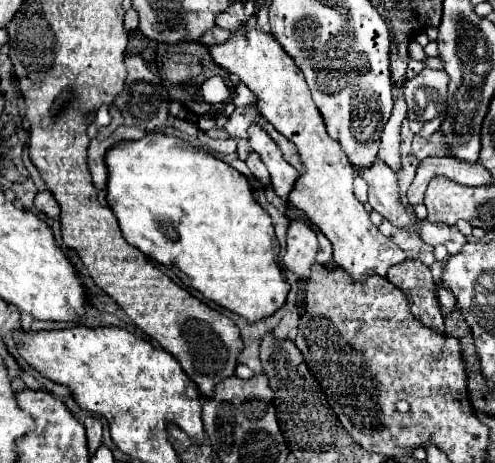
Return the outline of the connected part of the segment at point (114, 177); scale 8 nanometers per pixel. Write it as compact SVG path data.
M149 133L139 141L115 145L107 157L107 201L119 219L123 237L141 249L147 257L171 267L179 279L197 289L205 299L237 313L247 323L257 323L279 311L289 295L289 283L277 263L277 239L269 213L255 201L251 183L245 175L221 159L195 151L183 139Z

